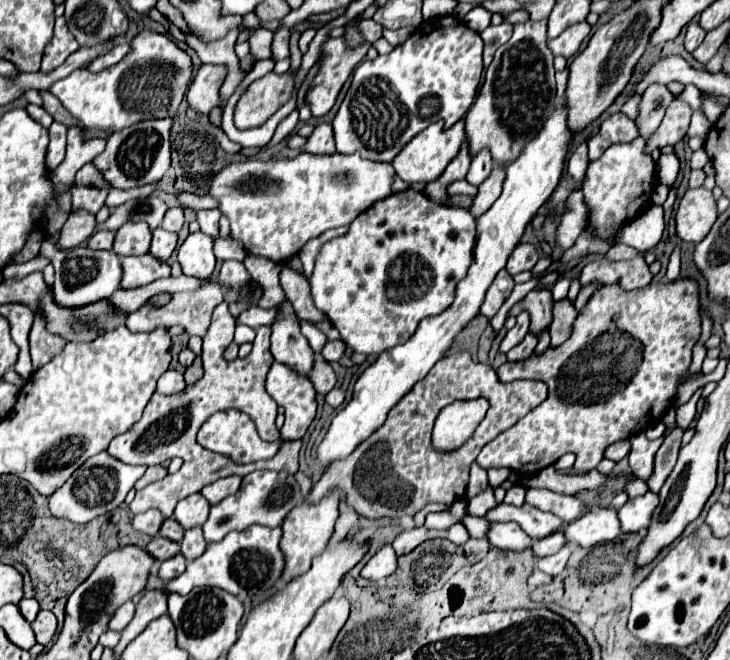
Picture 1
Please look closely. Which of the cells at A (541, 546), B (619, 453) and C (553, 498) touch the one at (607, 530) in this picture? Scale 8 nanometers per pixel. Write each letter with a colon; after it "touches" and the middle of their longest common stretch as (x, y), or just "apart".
A: touches (566, 536)
B: apart
C: touches (578, 518)

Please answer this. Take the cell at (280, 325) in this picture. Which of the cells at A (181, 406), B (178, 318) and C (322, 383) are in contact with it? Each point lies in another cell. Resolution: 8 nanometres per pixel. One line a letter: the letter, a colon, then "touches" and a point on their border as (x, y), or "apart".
A: touches (270, 343)
B: apart
C: touches (313, 364)

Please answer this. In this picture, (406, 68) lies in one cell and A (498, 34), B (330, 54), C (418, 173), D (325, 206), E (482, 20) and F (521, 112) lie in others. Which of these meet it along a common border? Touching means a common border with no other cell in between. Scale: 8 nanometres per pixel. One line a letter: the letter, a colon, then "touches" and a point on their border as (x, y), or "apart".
A: touches (483, 48)
B: touches (356, 66)
C: touches (425, 128)
D: touches (363, 157)
E: touches (470, 26)
F: touches (477, 93)

